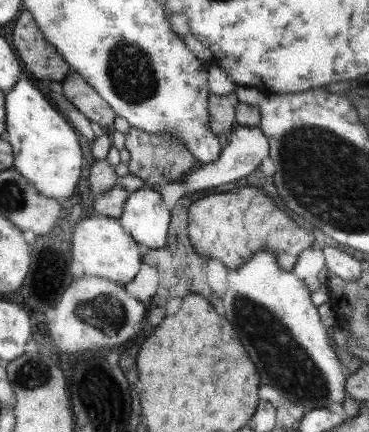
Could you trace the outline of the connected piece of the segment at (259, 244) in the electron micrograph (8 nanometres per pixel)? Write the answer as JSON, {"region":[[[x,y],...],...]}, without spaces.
{"region":[[[250,186],[238,187],[226,193],[205,195],[202,199],[194,201],[188,207],[187,226],[188,239],[193,250],[205,261],[208,260],[208,257],[217,259],[230,271],[238,269],[260,249],[272,251],[280,268],[291,271],[300,252],[313,244],[310,233],[306,233],[304,229],[294,225],[282,211],[278,211],[273,205],[273,201],[263,191]]]}

